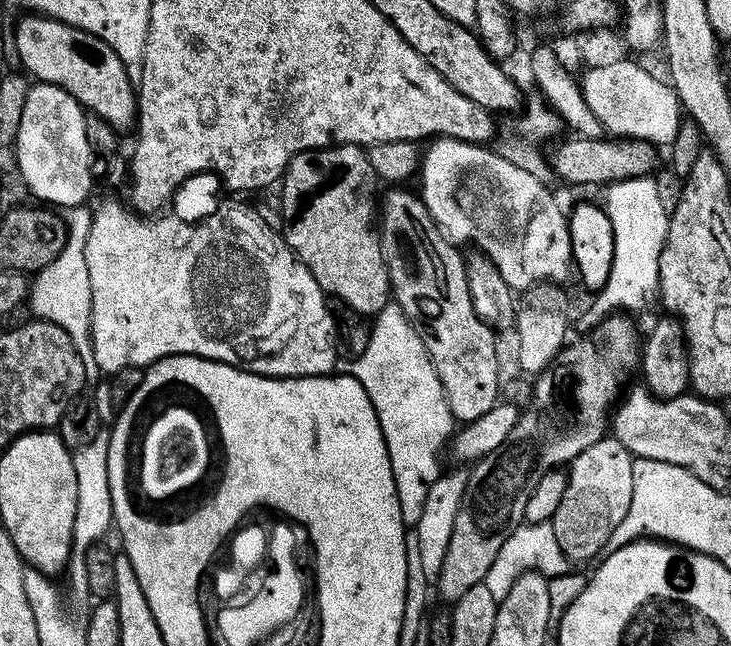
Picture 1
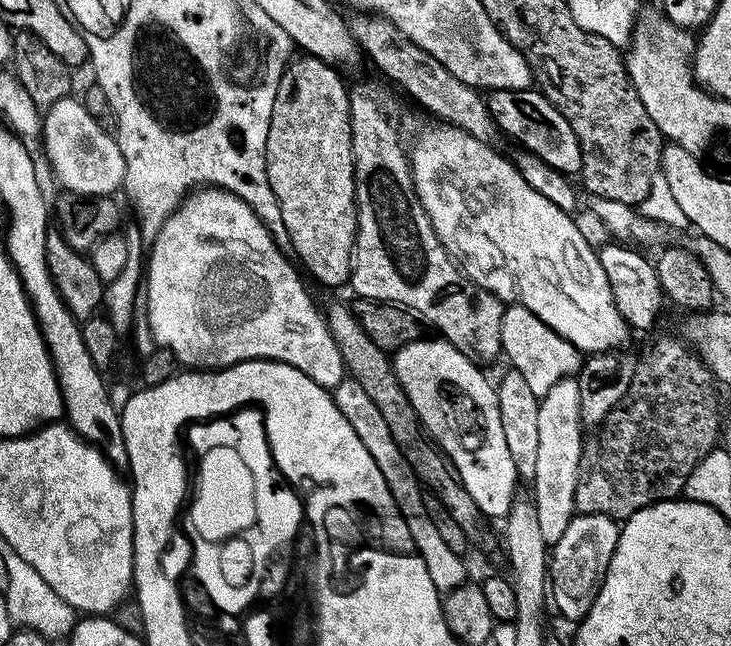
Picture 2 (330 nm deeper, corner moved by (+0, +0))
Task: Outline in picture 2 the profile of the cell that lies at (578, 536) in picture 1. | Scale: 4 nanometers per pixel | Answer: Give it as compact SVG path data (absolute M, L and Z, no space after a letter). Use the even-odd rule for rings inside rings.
M581 512L572 517L566 534L551 545L548 571L550 573L550 596L556 599L556 608L568 620L579 622L594 606L594 597L608 573L610 558L618 546L621 525L606 514Z

